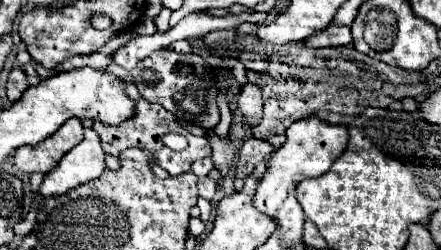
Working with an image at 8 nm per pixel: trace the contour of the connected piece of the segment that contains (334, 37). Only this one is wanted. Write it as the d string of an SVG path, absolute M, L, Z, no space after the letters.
M336 23L304 39L306 47L334 47L334 45L350 45L350 43L352 43L350 27L336 27Z

